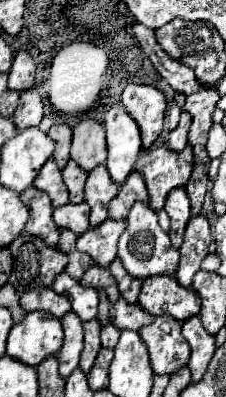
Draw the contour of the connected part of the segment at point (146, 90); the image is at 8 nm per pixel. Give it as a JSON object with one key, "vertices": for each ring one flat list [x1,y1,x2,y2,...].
{"vertices":[[127,85,121,95,123,107,141,129,143,147,149,149,163,129,165,95,151,85]]}

